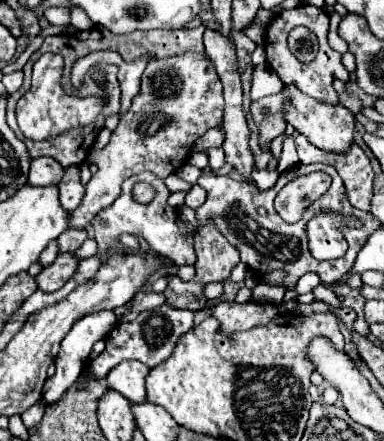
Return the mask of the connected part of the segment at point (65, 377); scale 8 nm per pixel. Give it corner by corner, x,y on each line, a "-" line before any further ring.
98,311
98,313
90,313
90,315
84,315
82,319
78,319
72,329
66,333
66,337
62,339
62,345
60,345
60,353
56,357
56,375
46,379
44,383
44,393
42,393
42,399
50,405
50,403
56,403
58,399
62,399
62,395
68,391
68,387
72,387
76,383
76,379
80,377
82,369
84,369
84,363
92,351
92,345
100,339
104,339
104,335
108,335
108,331
116,325
118,317
114,315
114,311

